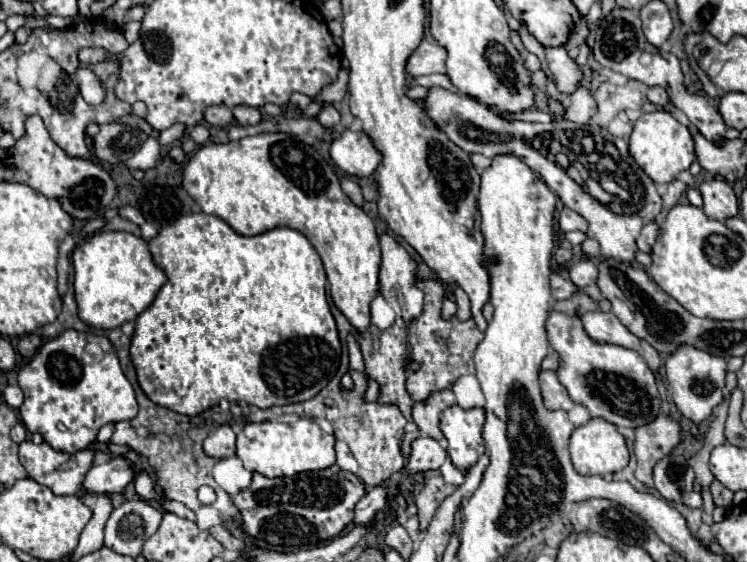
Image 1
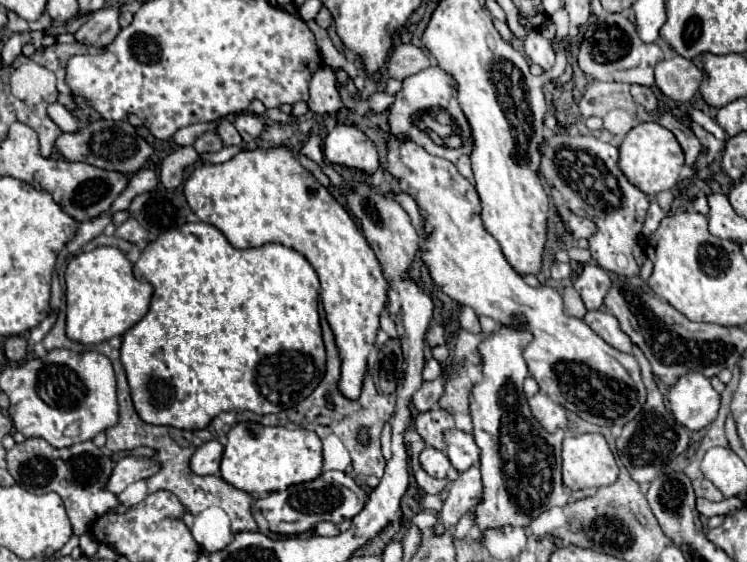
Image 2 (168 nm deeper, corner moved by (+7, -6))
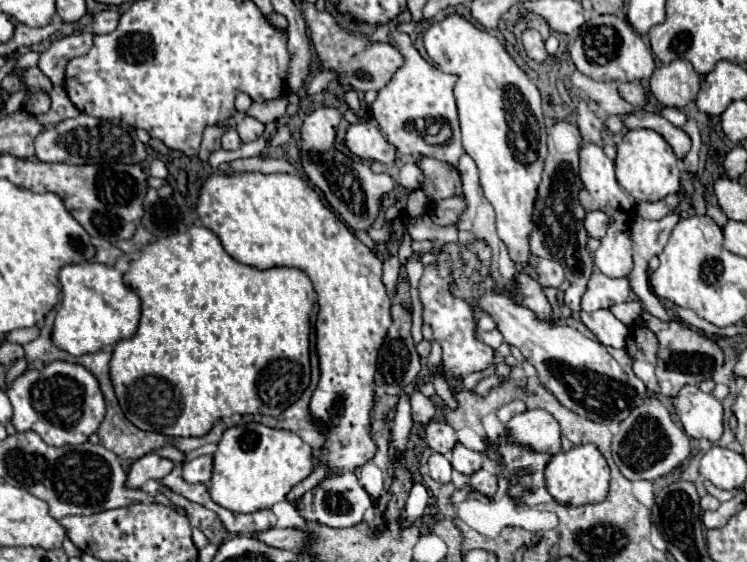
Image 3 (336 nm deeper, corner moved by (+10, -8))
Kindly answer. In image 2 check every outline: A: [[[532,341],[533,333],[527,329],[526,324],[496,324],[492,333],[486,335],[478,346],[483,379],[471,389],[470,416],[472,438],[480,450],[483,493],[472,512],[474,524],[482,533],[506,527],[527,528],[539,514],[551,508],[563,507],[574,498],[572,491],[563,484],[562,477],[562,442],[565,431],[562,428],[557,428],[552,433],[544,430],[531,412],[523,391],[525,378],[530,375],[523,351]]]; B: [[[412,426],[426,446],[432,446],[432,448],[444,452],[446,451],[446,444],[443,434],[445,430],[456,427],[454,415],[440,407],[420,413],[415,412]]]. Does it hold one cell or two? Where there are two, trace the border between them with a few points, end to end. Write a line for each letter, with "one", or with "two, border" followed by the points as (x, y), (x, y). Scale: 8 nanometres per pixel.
A: one
B: one

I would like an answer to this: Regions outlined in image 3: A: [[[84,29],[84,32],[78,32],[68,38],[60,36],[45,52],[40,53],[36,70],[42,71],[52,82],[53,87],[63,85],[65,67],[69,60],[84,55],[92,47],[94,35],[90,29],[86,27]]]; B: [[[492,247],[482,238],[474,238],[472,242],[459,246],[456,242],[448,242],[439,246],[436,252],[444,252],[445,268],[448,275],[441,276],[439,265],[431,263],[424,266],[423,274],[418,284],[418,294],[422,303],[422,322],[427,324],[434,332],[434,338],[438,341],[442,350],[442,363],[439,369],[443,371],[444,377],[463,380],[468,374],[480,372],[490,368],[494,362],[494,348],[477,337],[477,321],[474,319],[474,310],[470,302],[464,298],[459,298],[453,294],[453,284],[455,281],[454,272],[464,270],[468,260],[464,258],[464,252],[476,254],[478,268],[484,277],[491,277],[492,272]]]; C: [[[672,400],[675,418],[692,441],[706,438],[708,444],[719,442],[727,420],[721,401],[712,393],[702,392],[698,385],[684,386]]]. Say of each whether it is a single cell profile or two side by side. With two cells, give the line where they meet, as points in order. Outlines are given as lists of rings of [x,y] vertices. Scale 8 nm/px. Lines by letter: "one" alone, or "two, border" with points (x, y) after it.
A: one
B: one
C: one

